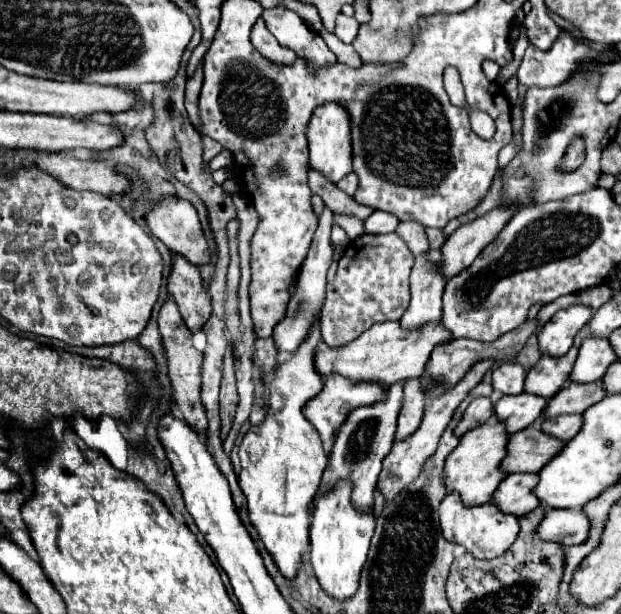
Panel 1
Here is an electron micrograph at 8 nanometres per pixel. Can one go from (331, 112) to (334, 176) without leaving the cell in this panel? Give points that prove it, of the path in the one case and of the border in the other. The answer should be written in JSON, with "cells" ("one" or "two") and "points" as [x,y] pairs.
{"cells":"one","points":[[334,127],[335,175]]}

